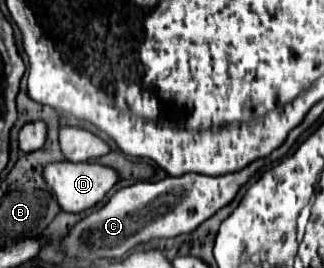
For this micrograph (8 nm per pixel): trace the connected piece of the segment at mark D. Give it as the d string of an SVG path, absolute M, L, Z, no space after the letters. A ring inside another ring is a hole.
M62 160L62 162L52 162L52 164L44 166L42 178L44 178L48 190L56 196L62 210L66 210L66 212L82 212L82 210L92 208L94 204L98 204L106 196L106 192L116 184L118 174L112 168L96 164L96 162L94 164L90 164L90 162L74 164L74 162Z

